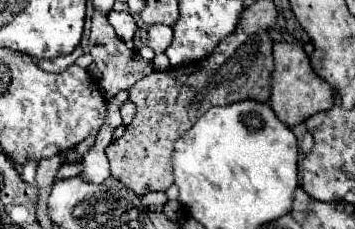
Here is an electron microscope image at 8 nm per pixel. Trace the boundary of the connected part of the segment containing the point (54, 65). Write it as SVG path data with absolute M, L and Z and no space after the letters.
M77 46L69 56L59 56L59 58L53 58L53 60L39 60L39 66L45 70L45 72L63 72L67 66L71 66L79 56L83 54L81 46Z

